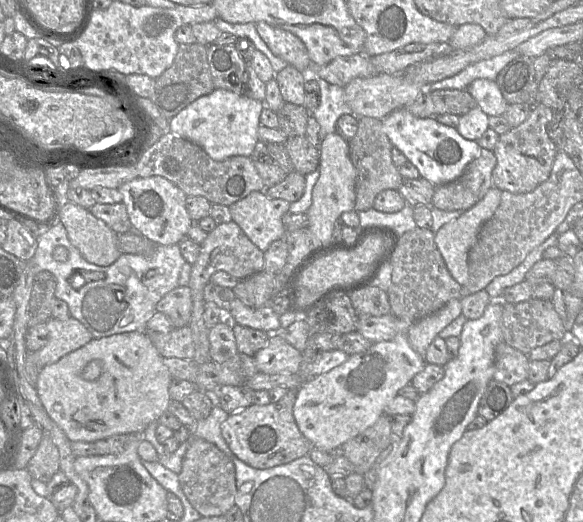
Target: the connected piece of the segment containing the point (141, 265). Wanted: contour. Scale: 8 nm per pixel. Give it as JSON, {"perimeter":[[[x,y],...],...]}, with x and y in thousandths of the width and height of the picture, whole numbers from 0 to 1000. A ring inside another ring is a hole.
{"perimeter":[[[99,418],[81,439],[72,437],[63,454],[63,479],[55,504],[65,510],[65,521],[84,519],[96,533],[94,567],[117,582],[120,602],[137,615],[158,640],[160,648],[185,646],[228,634],[249,634],[252,615],[269,596],[268,584],[288,559],[307,548],[307,527],[319,498],[310,487],[305,467],[268,469],[257,489],[208,487],[189,510],[170,510],[151,502],[123,469],[110,431]],[[110,471],[118,481],[113,502],[99,502],[91,494],[91,479]]]}

